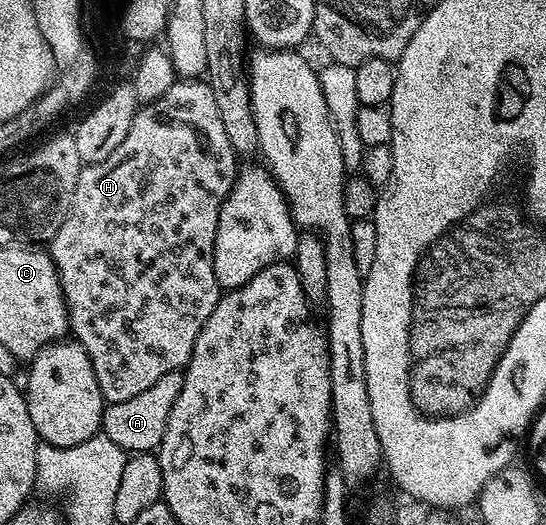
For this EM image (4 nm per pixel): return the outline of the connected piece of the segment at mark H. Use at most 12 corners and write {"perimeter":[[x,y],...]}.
{"perimeter":[[208,80],[79,171],[47,252],[106,402],[184,370],[237,180]]}

